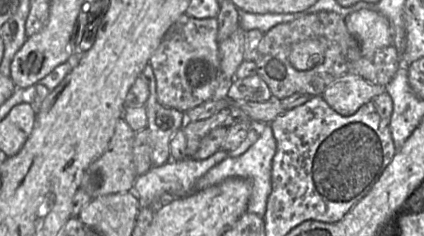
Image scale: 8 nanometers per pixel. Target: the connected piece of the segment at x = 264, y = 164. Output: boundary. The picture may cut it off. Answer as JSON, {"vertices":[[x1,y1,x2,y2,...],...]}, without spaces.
{"vertices":[[254,123,253,128,256,128,259,134,256,142,239,157,227,156,220,163,209,169,209,171,196,182,192,192,219,184,228,178,243,178,251,184,251,194,247,205,247,212,254,213,263,218,266,212,267,200,272,189,272,160,276,153,277,146,270,124]]}

